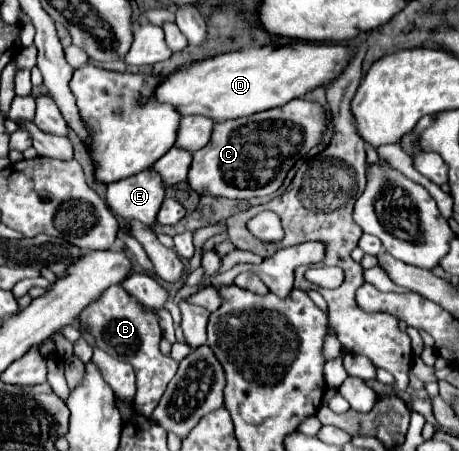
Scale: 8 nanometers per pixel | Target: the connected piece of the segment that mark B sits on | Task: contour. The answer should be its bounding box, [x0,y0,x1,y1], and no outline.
[78,286,178,418]

